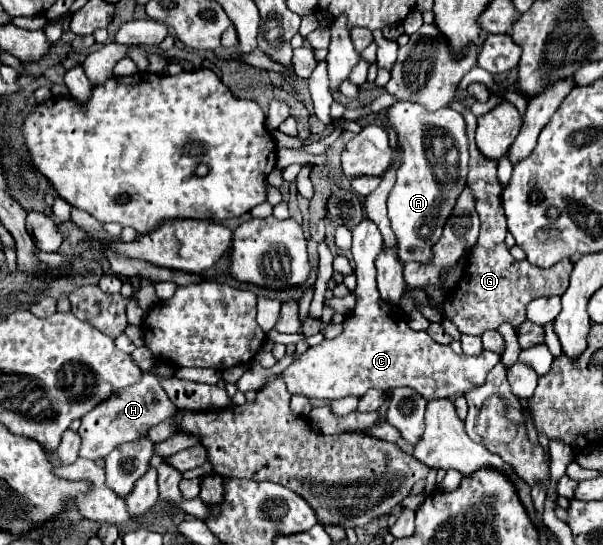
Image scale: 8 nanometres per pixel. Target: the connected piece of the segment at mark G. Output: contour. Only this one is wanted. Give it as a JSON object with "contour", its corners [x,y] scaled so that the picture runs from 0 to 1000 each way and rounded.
{"contour":[[[753,185],[746,196],[763,204],[773,218],[773,233],[776,233],[773,248],[779,259],[776,262],[779,266],[776,270],[779,273],[776,343],[789,369],[789,387],[793,387],[799,409],[796,409],[796,435],[776,468],[776,494],[773,494],[773,508],[769,508],[773,527],[756,527],[740,545],[736,574],[763,607],[773,607],[779,615],[799,615],[799,607],[826,604],[826,596],[836,589],[846,589],[852,600],[859,600],[859,593],[872,589],[872,556],[879,556],[882,549],[892,549],[892,545],[935,541],[952,486],[945,483],[945,475],[932,475],[912,494],[896,494],[896,490],[886,490],[882,483],[876,483],[872,475],[856,479],[846,468],[846,461],[836,446],[842,417],[839,417],[836,383],[829,376],[833,343],[823,328],[826,295],[813,295],[803,284],[796,284],[796,277],[786,262],[789,215],[779,204],[773,204],[760,185]]]}

